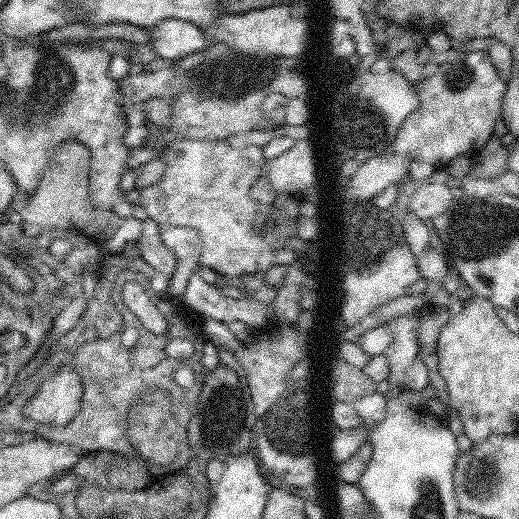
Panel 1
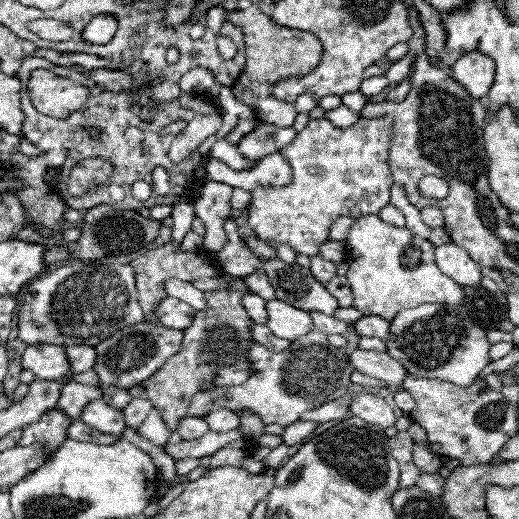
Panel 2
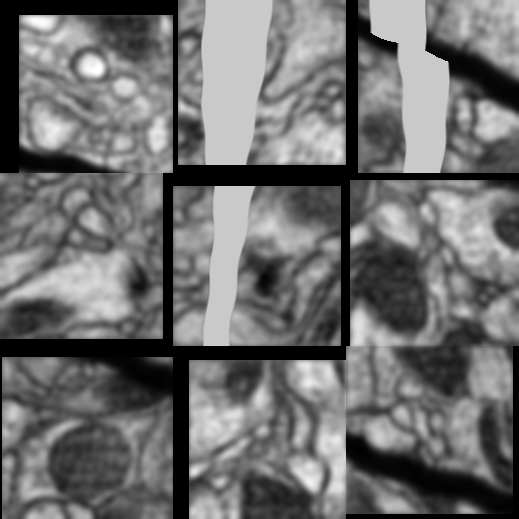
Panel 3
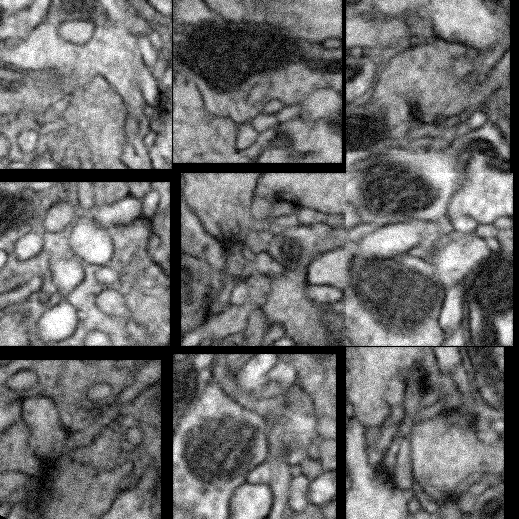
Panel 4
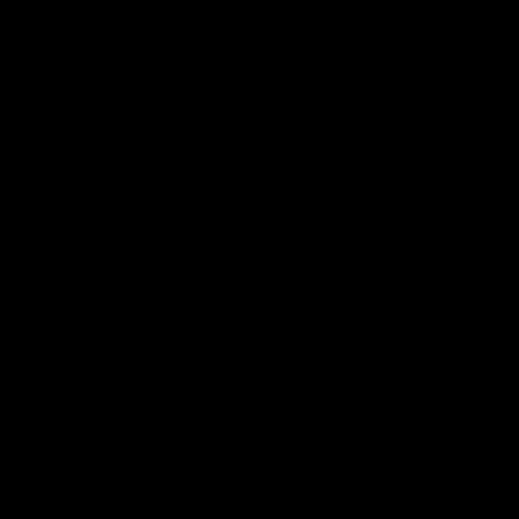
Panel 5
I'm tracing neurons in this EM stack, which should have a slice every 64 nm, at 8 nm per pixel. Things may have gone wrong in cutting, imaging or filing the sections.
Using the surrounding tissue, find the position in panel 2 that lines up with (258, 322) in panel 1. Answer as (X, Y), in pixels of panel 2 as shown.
(212, 246)

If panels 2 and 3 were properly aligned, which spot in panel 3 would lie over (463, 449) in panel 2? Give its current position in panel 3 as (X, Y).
(496, 269)

